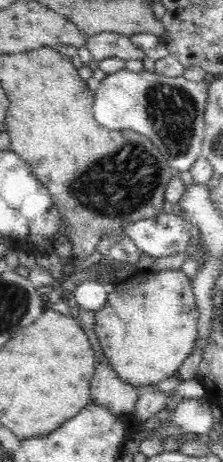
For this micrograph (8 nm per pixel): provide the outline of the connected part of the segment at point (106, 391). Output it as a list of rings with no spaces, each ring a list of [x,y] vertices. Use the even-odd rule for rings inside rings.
[[[101,362],[91,380],[90,399],[117,416],[131,416],[137,405],[137,387],[121,381],[111,364]]]

